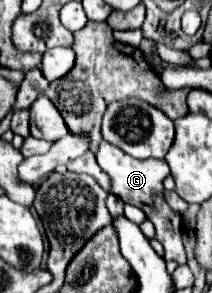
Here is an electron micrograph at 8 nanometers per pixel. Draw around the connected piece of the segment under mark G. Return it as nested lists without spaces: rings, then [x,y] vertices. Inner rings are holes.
[[[108,142],[100,144],[96,160],[98,160],[100,168],[110,176],[110,192],[114,196],[118,196],[122,202],[128,202],[128,204],[138,206],[140,210],[144,210],[146,218],[154,224],[156,240],[166,250],[164,260],[176,260],[178,264],[186,264],[186,250],[184,250],[184,244],[182,244],[182,234],[184,234],[182,216],[178,212],[174,212],[164,200],[162,182],[170,174],[170,168],[168,168],[166,160],[154,160],[154,158],[136,160],[136,158],[120,152],[120,148],[116,148]]]

